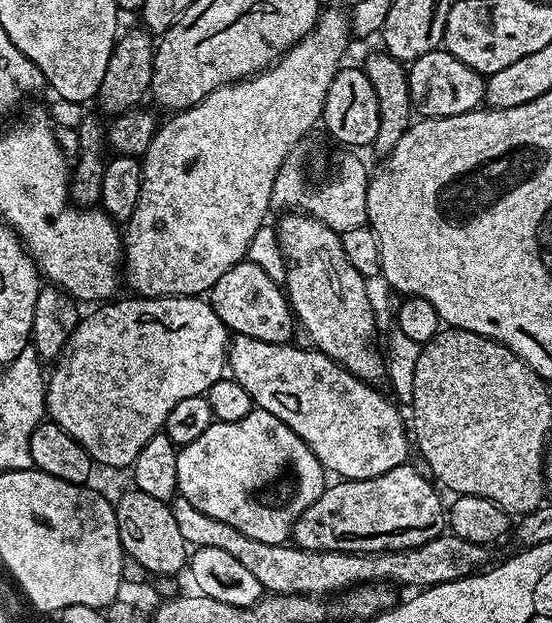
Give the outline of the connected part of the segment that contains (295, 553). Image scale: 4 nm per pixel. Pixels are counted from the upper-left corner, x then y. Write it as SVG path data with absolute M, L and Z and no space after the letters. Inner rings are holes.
M177 496L170 505L178 529L189 547L222 548L222 552L230 552L230 556L235 556L258 580L261 591L268 594L336 596L361 584L384 583L397 587L440 588L445 584L459 583L456 582L459 578L468 578L475 570L482 569L489 553L482 544L470 544L470 540L462 540L451 532L439 534L417 550L383 550L377 554L304 550L295 544L262 544L262 540L242 536L242 532L230 528L230 524L222 524L222 520L198 512L190 500Z

